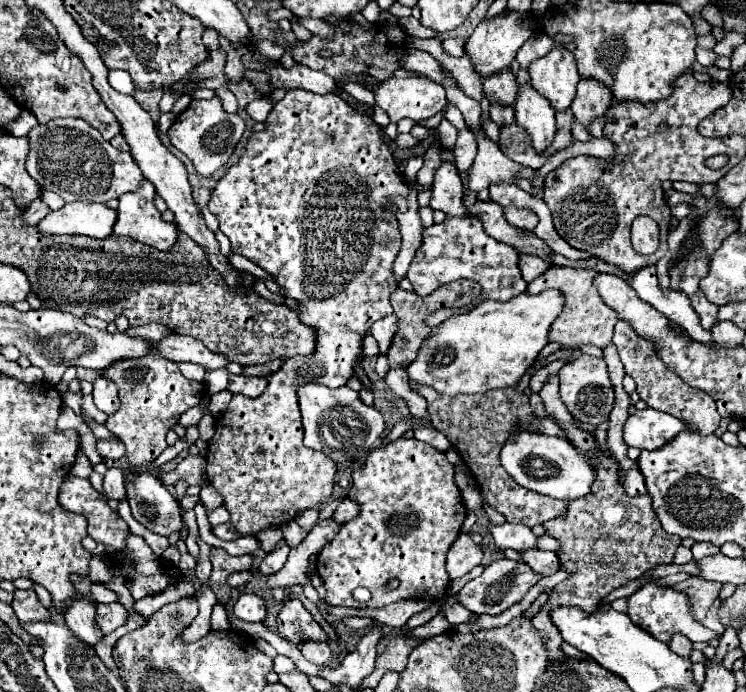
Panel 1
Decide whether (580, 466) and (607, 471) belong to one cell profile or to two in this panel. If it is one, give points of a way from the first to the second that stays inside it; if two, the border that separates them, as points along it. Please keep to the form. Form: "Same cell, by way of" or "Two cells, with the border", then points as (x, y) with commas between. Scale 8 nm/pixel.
Two cells, with the border (570, 441), (579, 449), (579, 452), (582, 452), (588, 459), (591, 459), (592, 465), (596, 468), (595, 482), (593, 482), (587, 496)

